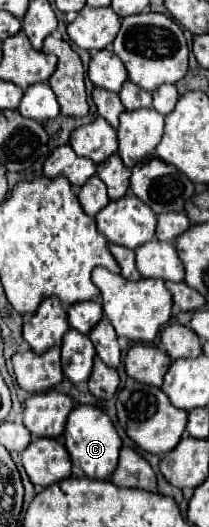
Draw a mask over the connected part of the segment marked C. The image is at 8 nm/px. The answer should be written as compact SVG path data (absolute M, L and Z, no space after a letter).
M76 406L66 422L64 430L64 444L70 452L72 464L82 468L84 474L92 480L108 480L108 476L118 466L118 456L122 448L122 440L112 424L112 420L96 406Z

